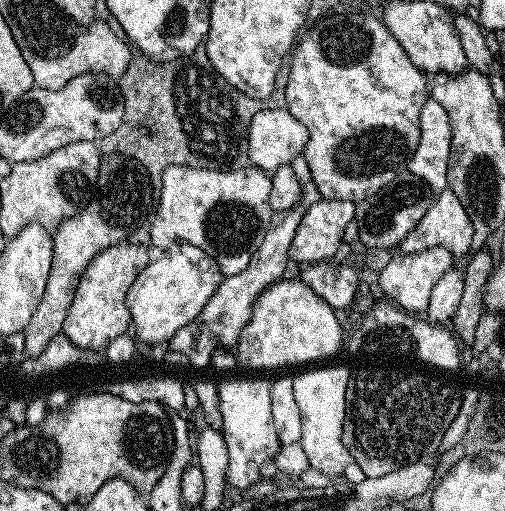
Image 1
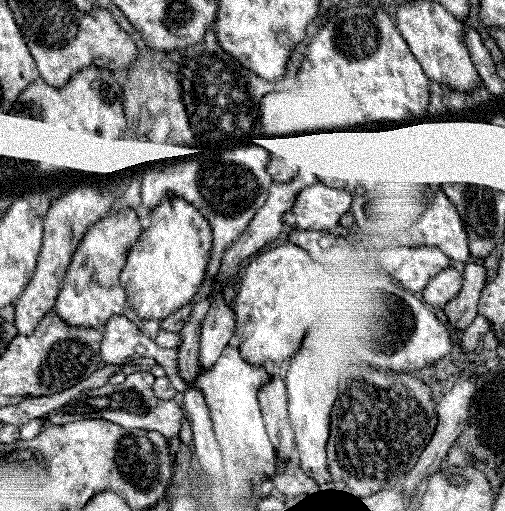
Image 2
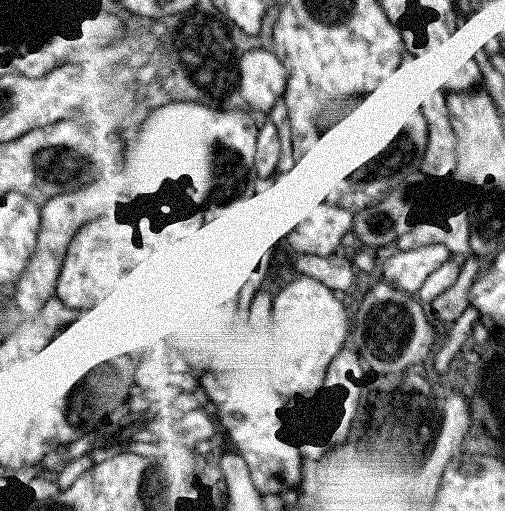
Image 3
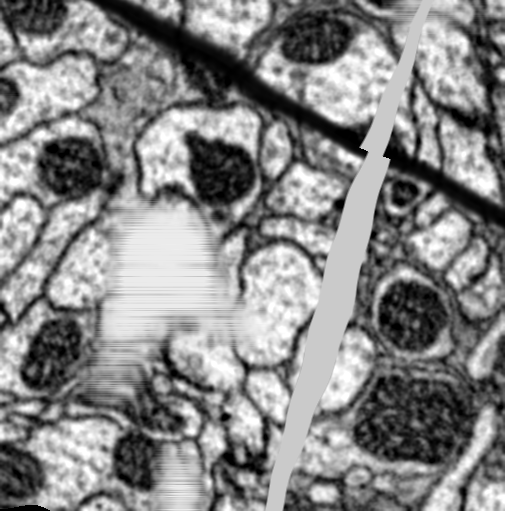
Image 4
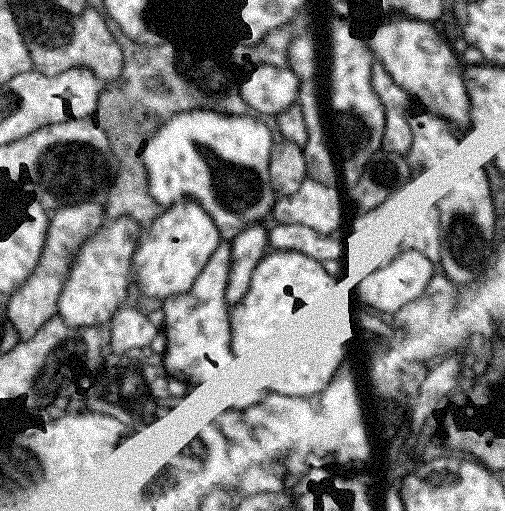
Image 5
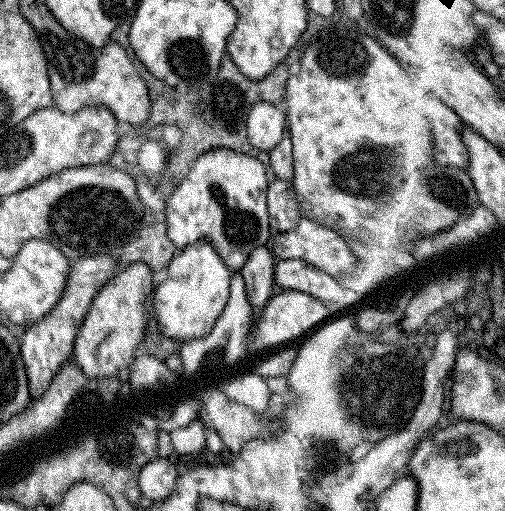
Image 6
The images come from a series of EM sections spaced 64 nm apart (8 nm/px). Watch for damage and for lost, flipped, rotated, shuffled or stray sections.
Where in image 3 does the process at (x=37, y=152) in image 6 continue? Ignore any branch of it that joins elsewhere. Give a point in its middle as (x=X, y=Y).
(x=15, y=105)

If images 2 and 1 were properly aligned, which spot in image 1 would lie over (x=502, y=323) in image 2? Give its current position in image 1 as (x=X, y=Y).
(x=504, y=336)

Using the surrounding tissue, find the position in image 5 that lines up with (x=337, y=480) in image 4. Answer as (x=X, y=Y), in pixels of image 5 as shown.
(x=352, y=477)

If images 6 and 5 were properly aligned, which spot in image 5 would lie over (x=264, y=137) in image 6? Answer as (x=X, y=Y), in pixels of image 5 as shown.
(x=262, y=95)

